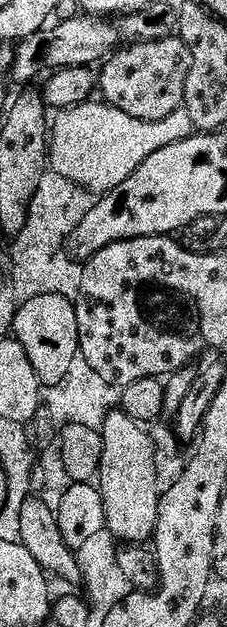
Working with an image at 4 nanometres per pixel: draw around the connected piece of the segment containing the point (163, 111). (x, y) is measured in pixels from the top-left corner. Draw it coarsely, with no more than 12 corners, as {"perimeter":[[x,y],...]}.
{"perimeter":[[178,36],[110,55],[101,101],[164,120],[183,109],[190,68]]}

